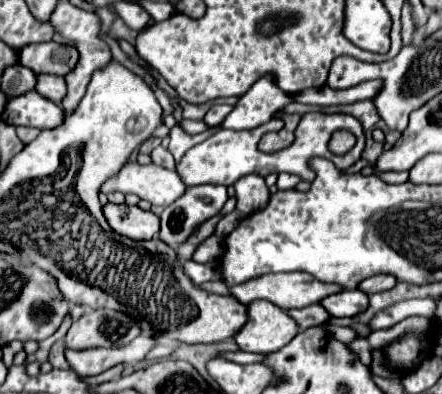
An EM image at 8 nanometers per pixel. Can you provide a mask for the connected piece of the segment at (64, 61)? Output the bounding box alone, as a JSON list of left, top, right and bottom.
[20,42,80,76]

